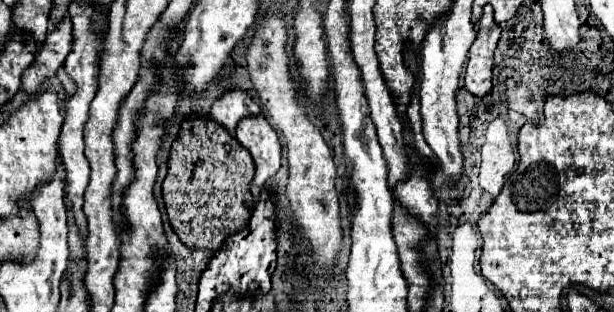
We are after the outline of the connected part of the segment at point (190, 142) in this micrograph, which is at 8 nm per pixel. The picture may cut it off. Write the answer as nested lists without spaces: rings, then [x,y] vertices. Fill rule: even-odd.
[[[188,117],[182,123],[180,135],[170,149],[162,195],[170,225],[188,249],[216,253],[230,235],[246,227],[254,211],[250,193],[254,173],[256,167],[250,153],[216,121]]]

